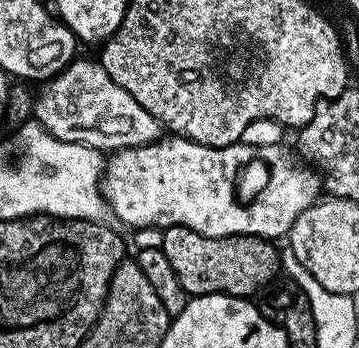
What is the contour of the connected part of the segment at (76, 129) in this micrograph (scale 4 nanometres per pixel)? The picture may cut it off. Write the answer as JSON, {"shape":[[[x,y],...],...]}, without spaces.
{"shape":[[[74,59],[42,85],[45,86],[35,93],[32,116],[57,140],[89,145],[98,151],[116,151],[150,145],[162,136],[161,122],[143,111],[143,107],[107,75],[100,60]]]}

